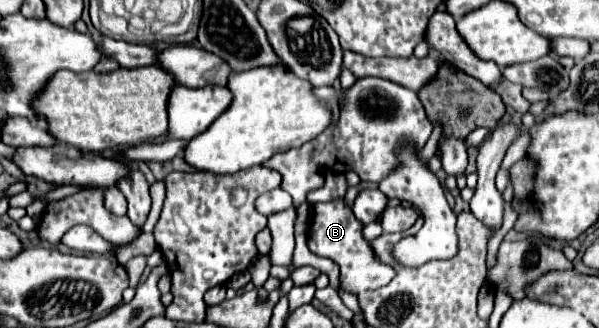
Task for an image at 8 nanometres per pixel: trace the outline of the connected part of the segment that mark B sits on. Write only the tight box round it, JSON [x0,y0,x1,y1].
[308,199,396,295]

